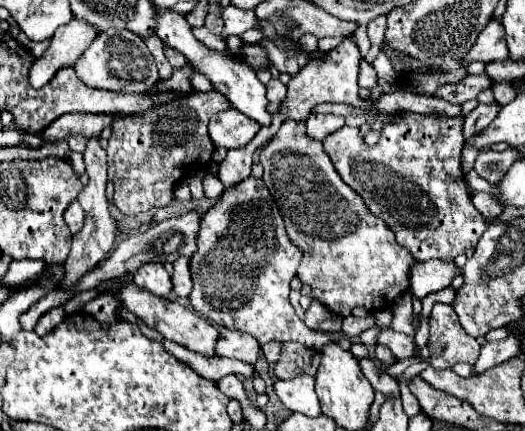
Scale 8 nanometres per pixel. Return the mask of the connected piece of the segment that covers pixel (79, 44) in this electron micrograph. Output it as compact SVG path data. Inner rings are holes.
M73 19L71 23L59 27L51 37L51 45L47 47L47 51L31 63L31 87L41 89L61 67L73 67L73 63L83 55L93 39L95 29L85 21Z

